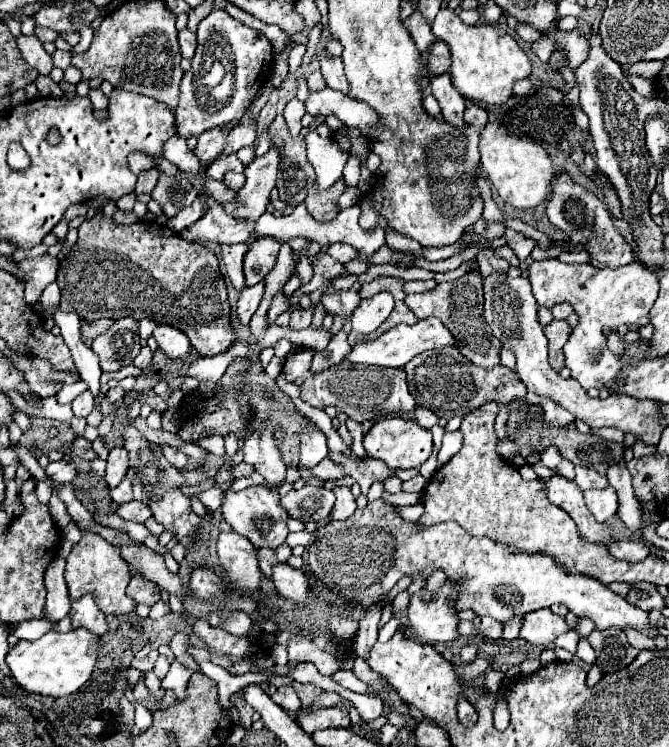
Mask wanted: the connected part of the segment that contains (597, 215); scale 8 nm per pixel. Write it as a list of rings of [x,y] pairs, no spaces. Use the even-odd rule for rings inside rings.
[[[566,171],[556,173],[556,181],[552,185],[552,195],[548,197],[546,213],[552,225],[568,233],[570,247],[582,243],[594,261],[602,261],[612,269],[634,261],[634,249],[624,241],[624,237],[614,227],[606,205],[592,191],[578,185]]]

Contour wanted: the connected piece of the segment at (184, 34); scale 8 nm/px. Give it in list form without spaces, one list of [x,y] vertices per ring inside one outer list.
[[[182,29],[178,33],[178,41],[180,41],[180,51],[184,59],[192,59],[194,51],[196,51],[196,33],[192,33],[190,29]]]

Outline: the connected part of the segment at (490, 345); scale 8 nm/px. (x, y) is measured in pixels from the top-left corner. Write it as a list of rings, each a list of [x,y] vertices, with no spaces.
[[[468,271],[456,281],[448,283],[438,283],[434,289],[426,293],[414,293],[406,295],[404,303],[414,311],[418,319],[426,319],[430,315],[438,317],[454,335],[458,349],[466,359],[474,365],[480,365],[484,369],[492,369],[500,363],[500,343],[496,343],[496,337],[492,331],[488,331],[488,325],[484,323],[484,313],[482,313],[482,275],[478,271]]]

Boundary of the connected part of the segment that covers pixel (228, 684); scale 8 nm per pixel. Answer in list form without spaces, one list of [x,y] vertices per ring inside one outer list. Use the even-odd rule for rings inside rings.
[[[200,663],[200,671],[208,677],[212,677],[214,681],[218,681],[218,699],[220,699],[220,705],[224,707],[224,711],[230,715],[232,723],[238,725],[239,713],[234,707],[234,703],[230,701],[232,693],[236,693],[238,689],[242,689],[244,685],[250,685],[250,683],[261,684],[269,681],[274,675],[268,675],[266,673],[254,673],[248,672],[248,675],[230,675],[226,669],[222,669],[220,665],[214,665],[214,663]]]

